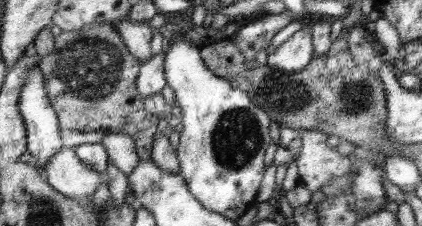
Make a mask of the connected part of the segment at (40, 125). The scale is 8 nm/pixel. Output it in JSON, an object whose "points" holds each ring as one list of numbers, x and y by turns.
{"points":[[38,64,28,71,26,86,22,88,21,102,18,107,21,109,23,120,26,121,26,145,27,152,31,153,33,164,37,169,43,170,47,163,61,151,63,140,61,139,61,122,58,120,58,113,52,106,49,99,49,91,45,87,45,75]]}

